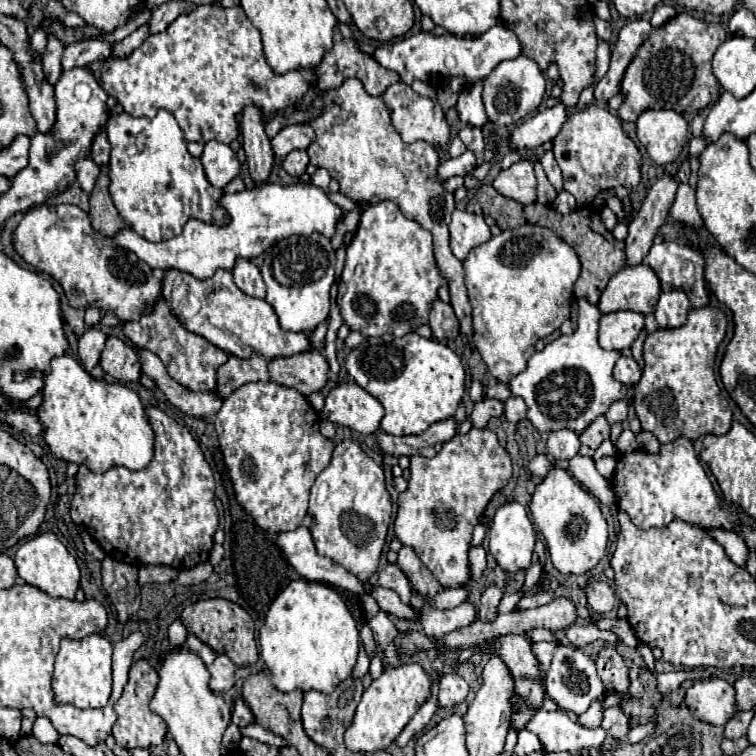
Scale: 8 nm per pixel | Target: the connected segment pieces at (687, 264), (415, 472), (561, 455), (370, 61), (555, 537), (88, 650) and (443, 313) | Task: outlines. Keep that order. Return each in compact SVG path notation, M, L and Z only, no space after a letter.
M659 242L653 244L649 254L643 258L643 264L651 266L655 270L655 274L661 280L661 288L663 292L667 290L683 290L693 308L701 308L709 304L709 292L705 288L705 260L703 254L699 250L695 250L689 244L679 244L679 242Z
M471 428L465 436L455 436L453 440L445 442L441 452L437 452L433 458L425 456L411 458L409 486L405 492L399 494L397 500L399 510L395 516L395 536L403 546L411 546L417 552L421 562L429 568L433 578L443 588L461 588L471 580L467 554L471 546L473 526L477 524L479 516L483 514L493 494L501 490L509 478L511 478L511 458L489 428L483 430Z
M567 428L551 432L547 438L547 454L555 460L571 460L579 452L579 446L577 434Z
M335 28L333 40L335 40L333 50L331 50L329 54L325 54L325 58L321 60L321 64L319 64L317 70L315 70L315 72L317 72L317 88L319 88L319 90L335 88L335 86L339 86L343 80L355 76L355 78L359 78L359 80L363 82L365 90L367 90L371 96L381 96L381 94L389 88L389 84L399 82L397 72L387 70L387 68L383 68L381 64L377 64L377 60L375 60L371 54L367 54L367 52L363 52L363 50L359 48L357 40L351 40L351 38L341 36L339 28Z
M553 470L537 486L531 500L531 516L541 530L553 566L561 574L585 574L597 566L607 548L607 522L599 502L567 472Z
M87 636L83 640L61 640L53 672L53 696L57 704L73 704L77 708L103 708L111 696L111 652L113 646L105 636Z
M435 300L429 312L429 326L433 330L433 338L439 342L449 342L459 336L459 320L451 308L441 300Z

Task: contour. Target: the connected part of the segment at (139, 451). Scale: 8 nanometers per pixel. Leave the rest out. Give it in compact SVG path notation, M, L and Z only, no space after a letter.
M71 356L53 358L53 372L39 374L45 380L43 402L37 408L45 424L45 442L51 452L67 462L85 464L91 472L107 472L113 466L125 466L131 472L143 470L153 460L153 428L147 420L139 396L121 384L93 380L85 368Z

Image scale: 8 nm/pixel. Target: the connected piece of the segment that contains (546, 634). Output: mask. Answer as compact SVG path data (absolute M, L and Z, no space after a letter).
M533 628L525 632L525 638L531 642L543 642L543 640L555 640L555 634L545 628Z

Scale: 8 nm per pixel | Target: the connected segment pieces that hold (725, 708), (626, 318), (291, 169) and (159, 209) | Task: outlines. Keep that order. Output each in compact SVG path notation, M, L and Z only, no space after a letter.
M721 678L715 680L699 680L687 688L685 706L691 714L707 724L727 724L735 708L735 688Z
M611 312L599 318L599 344L605 350L625 350L631 348L641 328L645 326L645 316L639 312Z
M293 150L293 152L287 154L287 156L283 158L283 162L281 162L283 170L285 170L287 174L291 174L293 178L301 176L301 174L305 172L307 164L309 164L309 156L307 156L305 150Z
M159 110L155 118L115 114L107 122L107 138L111 144L109 192L119 216L139 236L151 242L169 240L183 230L189 218L227 222L227 212L219 206L223 192L209 184L201 160L187 152L187 142L173 114L167 110Z

